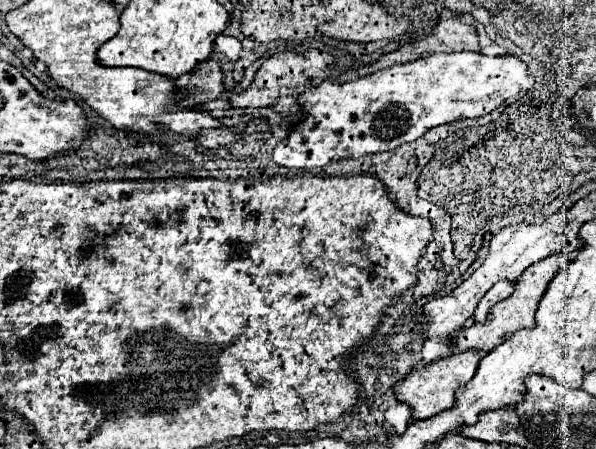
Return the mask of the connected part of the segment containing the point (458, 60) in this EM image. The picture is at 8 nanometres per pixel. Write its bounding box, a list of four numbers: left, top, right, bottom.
[272,52,534,168]

